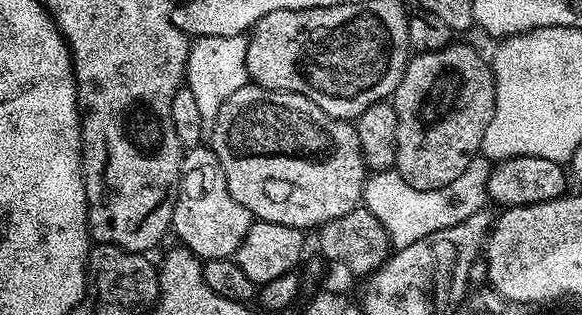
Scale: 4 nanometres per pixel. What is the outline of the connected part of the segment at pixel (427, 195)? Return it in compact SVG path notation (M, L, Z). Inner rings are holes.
M391 168L372 172L368 176L361 201L364 207L381 221L388 234L390 246L394 250L399 250L407 245L413 245L414 241L419 241L421 237L439 229L441 201L447 199L457 199L457 185L445 185L437 190L415 189L401 177L399 171Z

